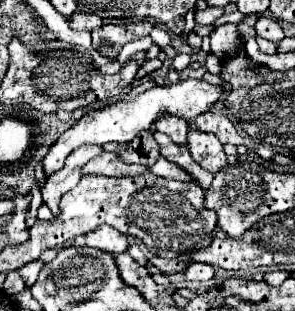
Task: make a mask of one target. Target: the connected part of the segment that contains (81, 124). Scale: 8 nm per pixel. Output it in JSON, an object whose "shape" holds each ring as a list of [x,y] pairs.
{"shape":[[[188,79],[188,81],[178,81],[174,85],[166,85],[166,87],[152,87],[144,93],[136,95],[130,101],[116,101],[116,103],[100,107],[100,109],[90,109],[72,129],[62,133],[58,143],[54,143],[50,147],[50,151],[44,159],[44,173],[52,175],[52,173],[60,171],[64,165],[64,159],[80,145],[86,145],[86,143],[104,145],[110,141],[128,143],[138,135],[138,131],[150,129],[150,125],[154,121],[158,121],[162,115],[176,115],[176,117],[184,117],[186,121],[192,121],[192,117],[208,111],[218,101],[218,97],[222,97],[220,87],[210,85],[202,79]]]}

